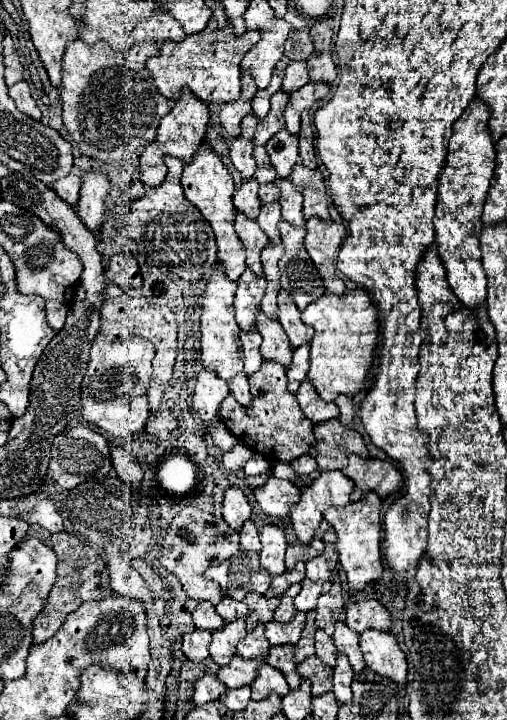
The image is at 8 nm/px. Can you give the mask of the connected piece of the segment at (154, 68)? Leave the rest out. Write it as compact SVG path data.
M226 25L224 29L188 35L184 41L164 41L160 57L148 59L148 69L154 75L158 91L168 99L180 97L182 87L188 87L202 101L228 103L240 97L240 61L258 39L258 29L248 29L238 37L232 25Z

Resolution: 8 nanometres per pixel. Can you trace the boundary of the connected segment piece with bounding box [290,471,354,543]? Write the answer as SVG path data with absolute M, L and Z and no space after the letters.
M326 471L310 485L302 487L300 501L290 507L290 521L296 537L310 543L328 505L348 505L354 485L342 471Z

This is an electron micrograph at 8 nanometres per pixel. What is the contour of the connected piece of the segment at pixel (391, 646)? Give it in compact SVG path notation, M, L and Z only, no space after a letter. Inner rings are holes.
M366 629L360 635L360 649L366 665L374 673L386 675L400 685L406 683L406 655L400 651L398 641L390 631Z

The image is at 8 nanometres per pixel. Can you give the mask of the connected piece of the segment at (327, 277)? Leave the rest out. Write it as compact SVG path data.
M310 217L306 221L306 251L318 269L326 291L332 295L342 295L346 289L336 269L336 255L344 237L346 227L342 223L322 221L320 217Z

